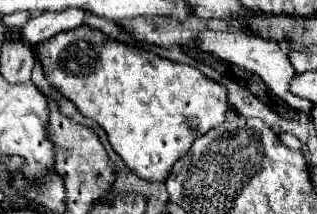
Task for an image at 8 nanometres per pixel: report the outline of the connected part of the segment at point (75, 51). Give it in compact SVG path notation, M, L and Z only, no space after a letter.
M80 26L80 28L68 30L68 32L60 32L58 36L52 36L52 40L42 42L40 46L34 46L32 52L34 52L34 58L40 60L42 70L44 70L44 76L46 76L46 80L52 84L52 88L54 88L56 92L60 92L64 98L68 98L70 102L74 102L74 106L78 108L78 112L80 112L82 116L92 118L92 120L106 132L108 142L112 144L114 152L116 152L118 156L122 156L122 160L126 162L126 166L128 166L132 172L136 172L140 178L146 178L146 180L164 180L164 178L168 176L172 164L174 164L184 152L188 152L188 148L192 146L194 138L198 138L200 134L208 132L210 128L220 126L220 124L224 122L224 114L228 112L226 88L220 86L220 84L216 84L214 80L206 78L200 70L196 70L196 68L192 68L192 66L184 66L184 64L174 64L174 62L170 62L170 60L164 60L164 58L156 56L154 52L148 52L148 50L140 50L140 48L122 44L122 42L118 42L118 40L114 40L114 38L110 38L110 36L106 36L106 34L102 34L100 30L92 30L92 28L88 28L88 26Z

